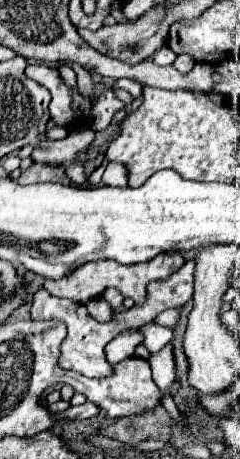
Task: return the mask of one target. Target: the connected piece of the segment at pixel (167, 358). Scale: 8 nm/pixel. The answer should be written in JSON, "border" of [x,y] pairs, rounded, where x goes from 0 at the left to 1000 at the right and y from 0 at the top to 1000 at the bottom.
{"border":[[[696,749],[671,767],[638,771],[621,780],[621,793],[629,793],[629,806],[638,806],[638,828],[646,837],[671,845],[671,854],[696,854],[721,837],[721,797],[729,797],[729,784],[721,784],[721,758],[713,749]]]}

